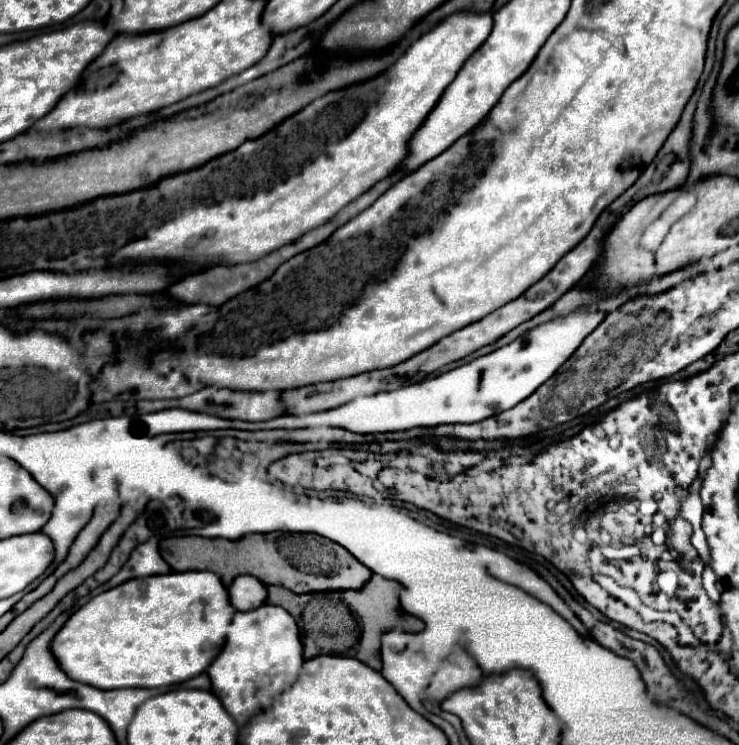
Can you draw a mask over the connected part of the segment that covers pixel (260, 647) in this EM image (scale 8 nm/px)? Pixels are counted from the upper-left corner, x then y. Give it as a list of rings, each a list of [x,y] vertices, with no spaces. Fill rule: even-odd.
[[[262,604],[254,610],[234,614],[226,644],[206,672],[212,680],[212,692],[236,724],[244,726],[254,712],[270,704],[270,700],[296,678],[302,662],[302,642],[294,618],[280,606]]]

